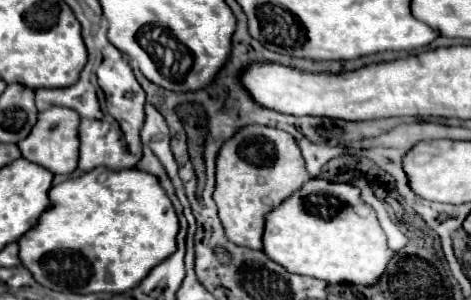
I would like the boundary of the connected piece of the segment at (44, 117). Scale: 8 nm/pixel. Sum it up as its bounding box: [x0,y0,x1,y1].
[19,107,79,175]

